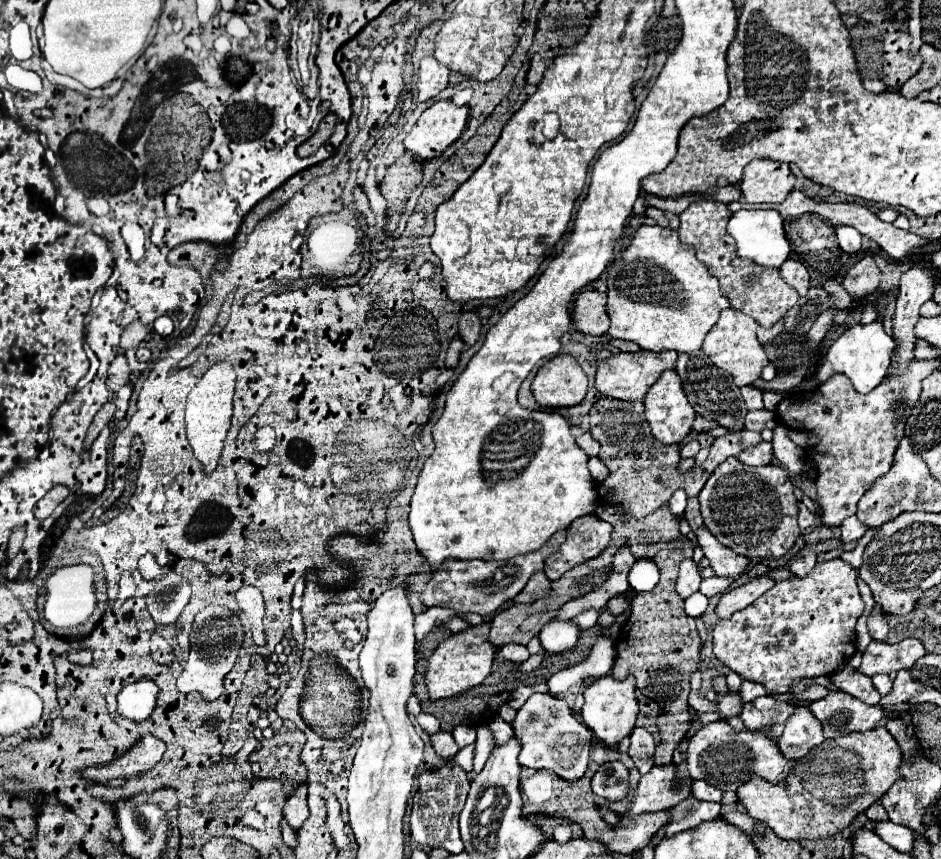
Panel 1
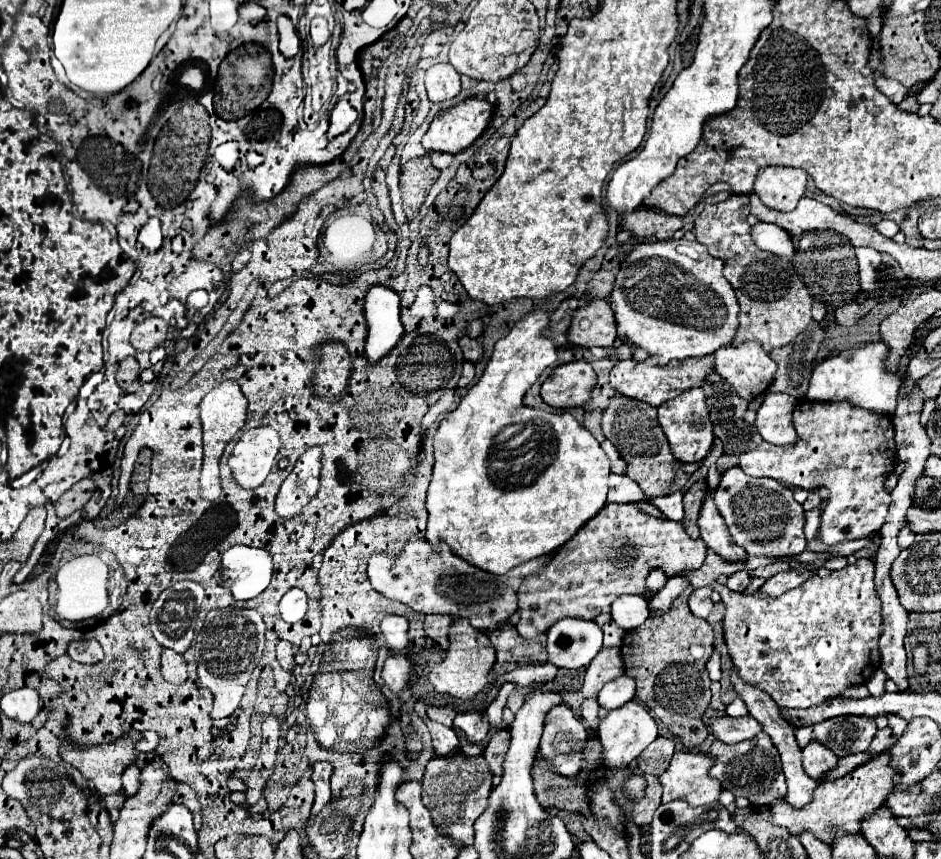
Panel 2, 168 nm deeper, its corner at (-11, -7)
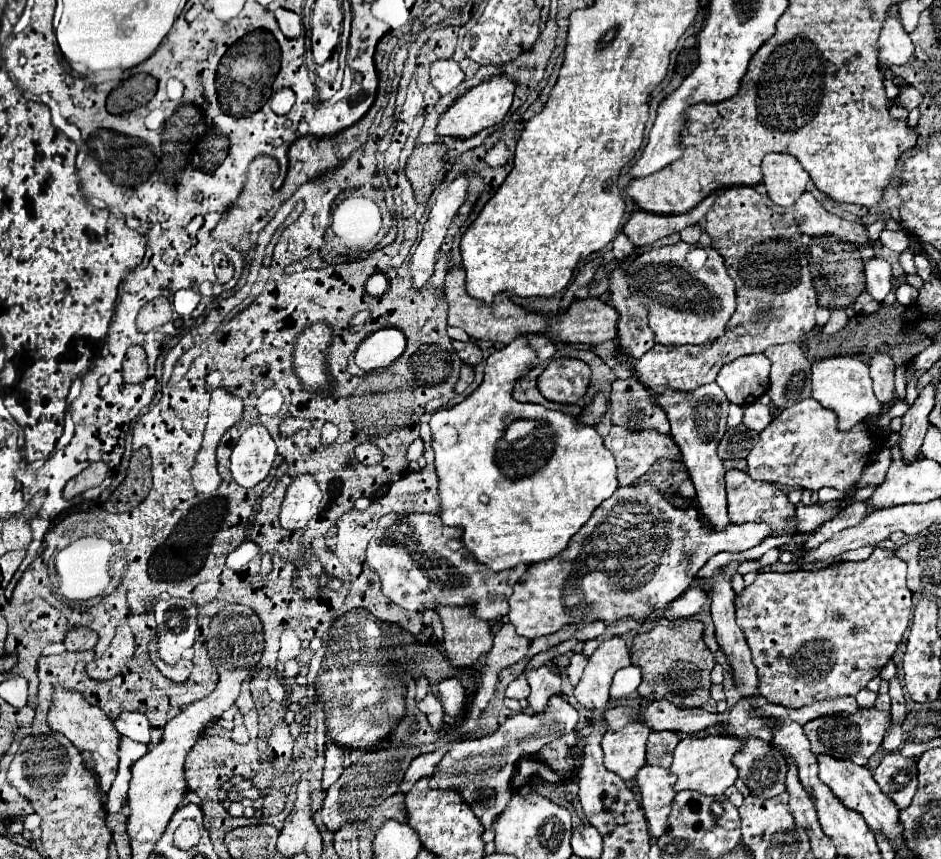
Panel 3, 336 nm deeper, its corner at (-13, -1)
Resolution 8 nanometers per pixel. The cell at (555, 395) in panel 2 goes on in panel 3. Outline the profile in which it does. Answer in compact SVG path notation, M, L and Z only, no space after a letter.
M553 359L537 377L541 395L555 403L577 403L591 379L591 369L579 359Z

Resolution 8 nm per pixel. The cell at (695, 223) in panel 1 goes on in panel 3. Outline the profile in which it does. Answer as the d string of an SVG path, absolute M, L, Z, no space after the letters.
M731 187L725 189L713 203L707 213L705 231L713 239L713 247L723 255L729 275L735 279L737 287L737 311L727 323L727 333L711 341L711 345L655 345L641 359L635 361L635 377L649 389L663 393L665 389L691 391L699 385L713 383L719 369L725 363L735 361L737 357L751 353L765 353L771 345L781 345L789 341L803 339L809 331L815 329L815 309L817 291L813 287L813 277L807 261L807 247L801 241L801 231L791 213L775 213L769 205L763 203L763 197L753 187Z

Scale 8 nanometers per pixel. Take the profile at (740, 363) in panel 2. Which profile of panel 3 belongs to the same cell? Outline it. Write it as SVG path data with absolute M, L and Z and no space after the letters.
M763 353L745 355L733 363L723 365L721 373L717 375L717 383L731 403L749 405L767 391L769 369L771 361Z

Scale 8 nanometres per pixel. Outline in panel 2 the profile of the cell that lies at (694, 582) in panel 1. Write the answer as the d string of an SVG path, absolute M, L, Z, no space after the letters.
M699 587L693 589L691 597L689 597L689 609L695 617L707 619L707 615L711 613L713 601L711 601L711 587Z

